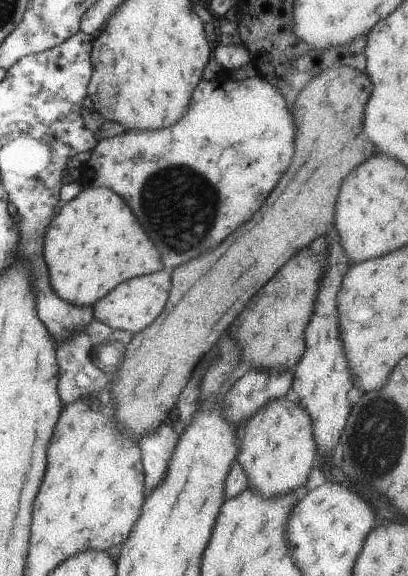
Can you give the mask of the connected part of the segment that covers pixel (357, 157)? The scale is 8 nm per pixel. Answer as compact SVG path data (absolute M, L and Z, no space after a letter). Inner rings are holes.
M333 66L311 78L294 100L293 160L265 204L219 246L173 268L171 290L161 314L147 328L133 334L125 346L125 360L119 370L109 374L109 389L117 402L114 418L135 438L155 428L167 416L165 412L175 406L177 394L187 384L193 366L243 310L249 296L291 254L331 230L333 204L341 180L375 152L375 146L361 134L361 116L369 92L371 82L367 82L367 76L348 66Z

